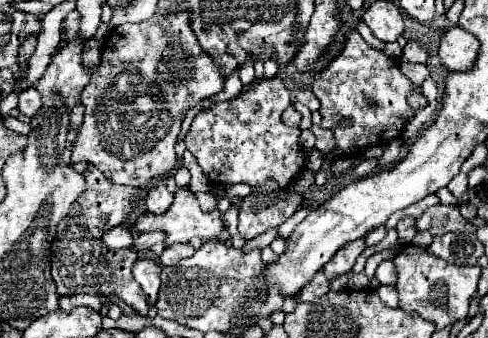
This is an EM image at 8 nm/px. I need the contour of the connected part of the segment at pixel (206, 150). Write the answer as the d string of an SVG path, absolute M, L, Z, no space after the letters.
M279 77L253 81L237 97L215 103L193 119L185 137L187 149L197 157L199 167L215 187L233 183L255 187L267 179L277 181L279 187L287 187L305 167L305 153L297 143L301 129L287 127L281 121L281 113L289 105L291 93Z

